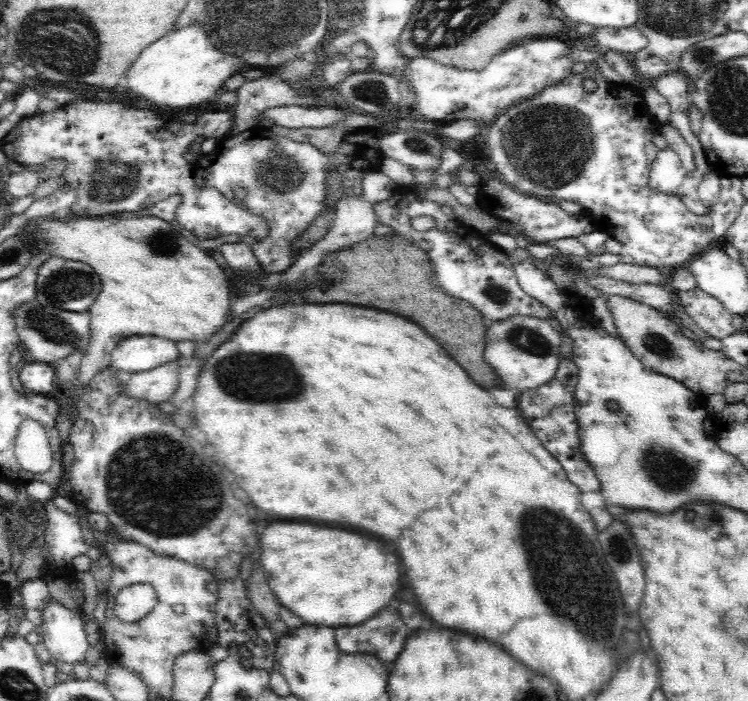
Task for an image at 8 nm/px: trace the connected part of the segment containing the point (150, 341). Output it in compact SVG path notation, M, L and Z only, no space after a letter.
M150 334L122 339L111 352L111 366L122 373L150 370L179 355L175 341Z

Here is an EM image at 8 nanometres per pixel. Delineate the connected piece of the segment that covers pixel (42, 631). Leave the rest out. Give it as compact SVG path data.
M55 600L40 611L44 618L43 626L37 630L40 642L46 645L54 660L73 665L84 662L90 645L79 611L68 610Z

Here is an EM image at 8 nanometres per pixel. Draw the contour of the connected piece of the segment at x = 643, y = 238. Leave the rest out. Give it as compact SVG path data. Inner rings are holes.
M590 66L584 69L577 79L570 81L564 80L560 83L552 84L552 86L546 86L540 94L521 100L519 103L508 107L504 111L504 114L498 116L489 131L487 142L487 148L490 149L489 158L496 164L496 168L498 168L497 177L519 193L534 195L540 201L550 202L551 200L558 199L577 202L580 206L584 207L585 216L590 217L590 220L599 225L600 229L605 230L611 237L614 237L622 244L620 262L635 266L661 268L662 270L665 268L680 268L686 266L692 258L701 255L703 250L706 250L717 240L712 232L712 219L708 214L706 216L692 214L674 194L668 196L661 192L654 192L648 188L647 176L652 161L658 152L658 149L650 142L650 138L654 136L654 133L657 133L658 121L648 111L644 97L640 97L636 92L629 90L629 85L620 82L619 79L610 75L608 72L600 73L598 69ZM586 80L594 81L594 90L586 91L584 89L584 82Z

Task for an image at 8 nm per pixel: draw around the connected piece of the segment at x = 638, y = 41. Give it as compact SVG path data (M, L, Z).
M635 25L624 27L624 28L610 28L610 27L600 27L595 31L593 29L590 30L594 34L594 40L596 40L597 49L606 52L608 50L618 50L618 52L627 55L634 54L634 51L640 50L647 45L647 38L635 27Z

